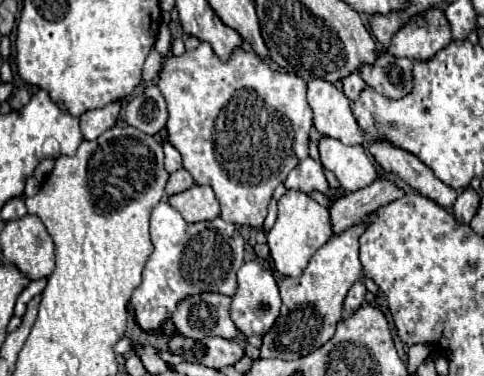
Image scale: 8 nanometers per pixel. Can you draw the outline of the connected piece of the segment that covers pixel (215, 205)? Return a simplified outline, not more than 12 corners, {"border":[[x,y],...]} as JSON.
{"border":[[194,185],[168,203],[188,223],[220,217],[208,185]]}

